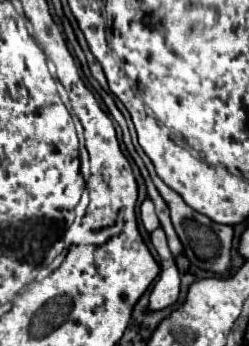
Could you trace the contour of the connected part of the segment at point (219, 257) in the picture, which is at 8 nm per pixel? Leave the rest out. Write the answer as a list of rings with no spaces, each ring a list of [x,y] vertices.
[[[148,162],[146,168],[150,172],[150,178],[152,178],[154,186],[158,188],[160,196],[166,200],[166,204],[170,208],[174,230],[176,230],[180,242],[184,244],[184,254],[188,256],[188,260],[202,270],[210,270],[210,272],[216,272],[216,274],[226,274],[228,266],[230,266],[232,228],[230,226],[220,226],[220,224],[212,222],[210,218],[204,218],[204,214],[196,214],[196,210],[192,210],[190,206],[184,206],[184,202],[180,202],[180,198],[176,198],[176,194],[172,194],[172,190],[168,190],[168,186],[164,182],[160,182],[160,178],[156,178],[152,162]]]

